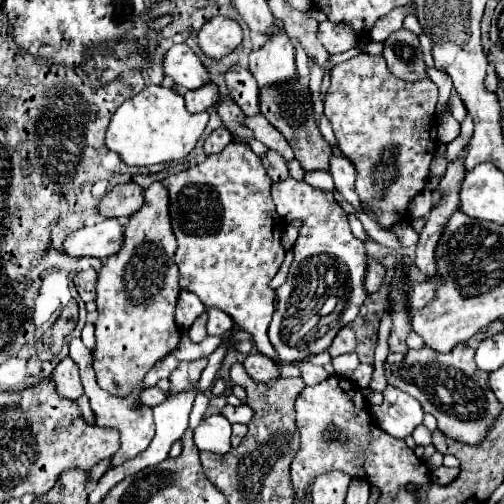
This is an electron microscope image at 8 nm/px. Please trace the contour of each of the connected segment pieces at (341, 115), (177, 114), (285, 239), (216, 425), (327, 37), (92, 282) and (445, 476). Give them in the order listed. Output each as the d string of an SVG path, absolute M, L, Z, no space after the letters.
M358 54L342 64L338 64L330 72L330 88L326 92L324 114L330 118L338 148L344 156L348 156L358 172L356 178L356 192L360 196L362 210L370 210L382 228L392 228L406 224L408 218L408 204L410 200L420 194L426 186L430 162L434 158L436 146L436 122L434 122L434 108L438 102L438 88L430 78L406 82L396 76L386 66L382 56L368 56Z
M146 86L140 94L126 100L112 116L106 132L106 148L116 152L128 166L152 166L174 162L188 156L208 124L208 112L190 114L184 98L172 88Z
M292 220L292 222L286 224L286 228L284 228L284 236L282 236L282 244L284 244L284 250L286 250L286 252L292 250L294 242L296 242L296 238L298 238L300 226L302 226L302 224L300 224L298 220Z
M222 414L208 416L196 428L194 442L198 450L226 454L230 450L230 432L232 432L232 426Z
M322 22L318 28L318 40L330 54L346 52L350 48L358 46L358 36L348 28L346 24L332 24L332 22Z
M88 268L88 270L74 276L74 284L76 284L78 294L84 302L96 298L96 278L98 278L98 274L94 268Z
M440 466L440 468L432 470L432 480L434 480L436 484L448 484L448 482L452 482L452 480L456 478L456 472L458 472L458 468Z

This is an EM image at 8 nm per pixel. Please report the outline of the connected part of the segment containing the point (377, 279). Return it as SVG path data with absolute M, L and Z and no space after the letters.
M370 262L370 266L366 268L366 276L364 276L364 290L366 290L368 294L378 292L378 288L382 286L384 274L386 274L386 268L384 268L382 264Z

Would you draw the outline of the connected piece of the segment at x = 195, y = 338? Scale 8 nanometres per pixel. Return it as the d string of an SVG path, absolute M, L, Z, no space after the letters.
M204 312L204 314L190 326L190 330L188 330L188 338L190 338L192 342L196 342L196 344L202 342L202 340L208 336L208 334L206 334L206 318L208 318L208 316L206 316L206 312Z

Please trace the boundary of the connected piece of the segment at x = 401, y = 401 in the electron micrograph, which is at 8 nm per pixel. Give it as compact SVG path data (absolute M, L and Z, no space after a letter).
M386 386L384 404L372 408L372 418L376 424L380 424L380 428L394 438L406 438L412 434L412 430L422 424L422 416L422 406L394 386Z

